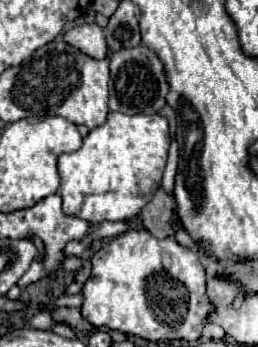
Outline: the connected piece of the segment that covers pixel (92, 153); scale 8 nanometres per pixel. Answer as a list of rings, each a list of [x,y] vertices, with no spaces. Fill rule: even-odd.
[[[109,113],[105,125],[89,131],[81,149],[59,157],[63,211],[89,223],[129,221],[137,217],[161,185],[169,141],[167,119],[159,113]]]

